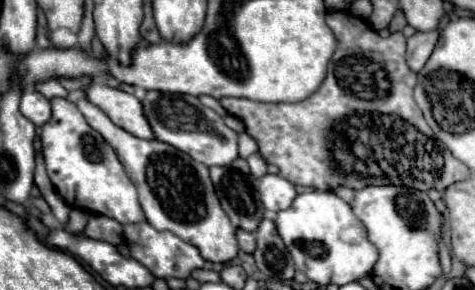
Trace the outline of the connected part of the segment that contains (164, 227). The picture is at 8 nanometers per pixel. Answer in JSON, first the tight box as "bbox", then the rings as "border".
{"bbox":[77,97,239,263],"border":[[[85,97],[77,101],[77,107],[87,119],[87,123],[95,131],[99,131],[103,139],[115,149],[125,173],[139,191],[139,201],[147,221],[157,231],[175,233],[183,241],[195,245],[201,251],[201,255],[213,263],[227,263],[237,255],[239,247],[235,239],[235,227],[231,227],[227,213],[223,211],[215,195],[213,183],[209,179],[209,169],[203,163],[193,161],[187,153],[181,153],[179,149],[167,143],[155,139],[139,139],[123,131],[121,127],[111,123],[111,119],[101,109],[91,105]]]}

